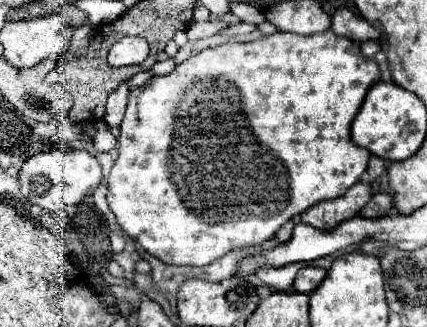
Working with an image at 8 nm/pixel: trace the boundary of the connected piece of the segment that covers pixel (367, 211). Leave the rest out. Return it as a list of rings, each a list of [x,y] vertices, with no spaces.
[[[378,193],[374,195],[368,205],[360,211],[360,215],[364,217],[370,217],[370,219],[376,219],[376,217],[384,217],[388,213],[388,205],[392,209],[392,197],[388,193]]]

